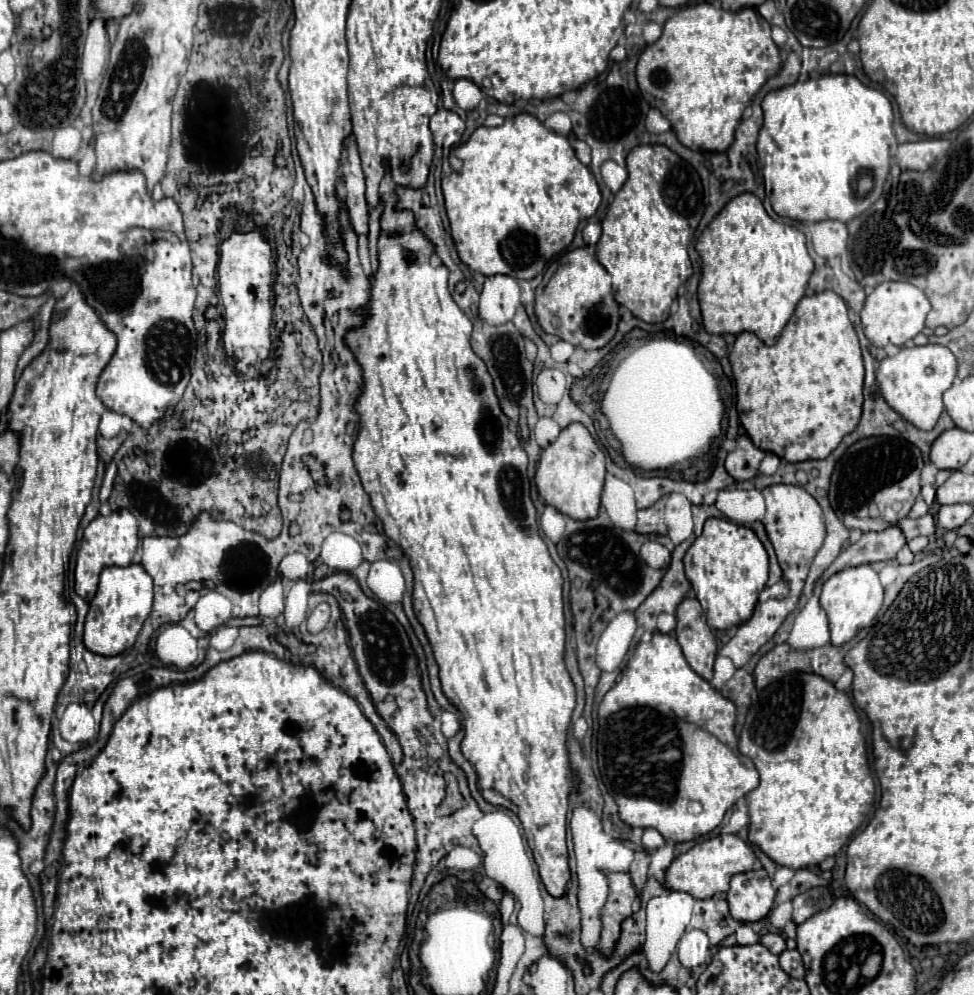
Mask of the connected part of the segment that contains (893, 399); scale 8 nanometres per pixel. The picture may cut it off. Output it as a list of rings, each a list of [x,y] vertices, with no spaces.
[[[925,344],[913,348],[901,348],[895,356],[881,360],[877,370],[877,384],[885,402],[897,410],[905,420],[921,430],[931,430],[939,414],[943,412],[943,392],[953,384],[957,376],[957,360],[947,346]]]

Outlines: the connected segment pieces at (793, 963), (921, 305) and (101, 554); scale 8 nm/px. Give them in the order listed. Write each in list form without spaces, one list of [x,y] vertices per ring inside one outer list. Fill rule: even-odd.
[[[783,950],[779,954],[779,964],[789,976],[805,978],[805,968],[803,968],[803,962],[801,962],[801,954],[797,950]]]
[[[881,282],[865,298],[865,304],[861,310],[863,332],[869,338],[869,342],[879,348],[883,348],[887,344],[903,346],[907,340],[915,338],[923,330],[925,316],[929,310],[931,310],[931,304],[917,286],[913,286],[909,282]]]
[[[115,510],[109,516],[97,516],[85,528],[81,546],[77,550],[77,568],[75,568],[75,592],[85,600],[91,600],[97,592],[99,574],[107,566],[129,566],[137,550],[137,518],[129,510]]]

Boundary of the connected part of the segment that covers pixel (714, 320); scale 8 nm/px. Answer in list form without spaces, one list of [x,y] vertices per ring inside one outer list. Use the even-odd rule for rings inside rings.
[[[739,194],[703,230],[695,248],[703,260],[699,304],[705,330],[709,334],[753,332],[773,346],[813,274],[805,234],[769,218],[757,196]],[[707,298],[717,300],[717,308],[707,308]]]

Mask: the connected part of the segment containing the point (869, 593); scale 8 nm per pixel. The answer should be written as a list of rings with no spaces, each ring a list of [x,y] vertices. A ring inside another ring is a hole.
[[[857,566],[833,574],[823,584],[819,602],[829,618],[831,644],[841,646],[849,642],[859,630],[872,625],[883,604],[883,586],[879,584],[879,576],[871,566]]]

